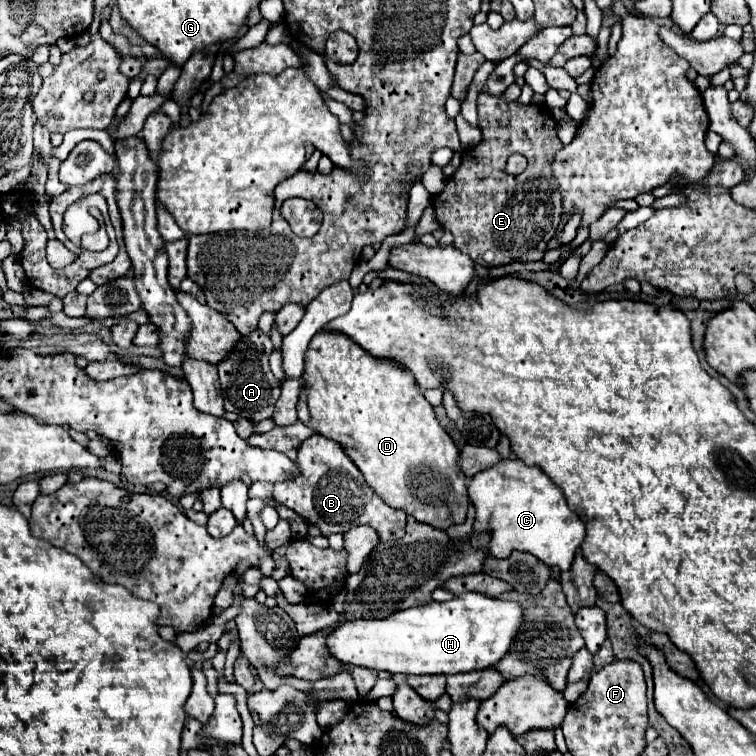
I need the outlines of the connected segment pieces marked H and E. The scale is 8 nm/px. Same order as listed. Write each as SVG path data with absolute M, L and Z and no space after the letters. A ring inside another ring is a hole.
M463 592L449 602L429 602L425 606L409 608L405 612L395 612L385 620L353 620L351 624L339 624L335 632L327 638L327 646L331 654L353 666L365 666L371 670L385 672L401 672L401 674L461 674L473 670L485 670L497 664L505 654L509 654L509 646L513 646L517 634L521 632L521 624L525 618L525 610L515 600L499 600L479 592Z
M481 94L477 106L483 140L463 152L461 166L447 180L445 190L433 198L437 222L453 234L453 246L469 254L477 264L539 262L561 216L557 182L549 168L553 152L561 148L555 136L555 120L549 108L541 104L507 104L499 96L489 94ZM513 152L529 160L525 172L519 176L505 172L505 158Z

